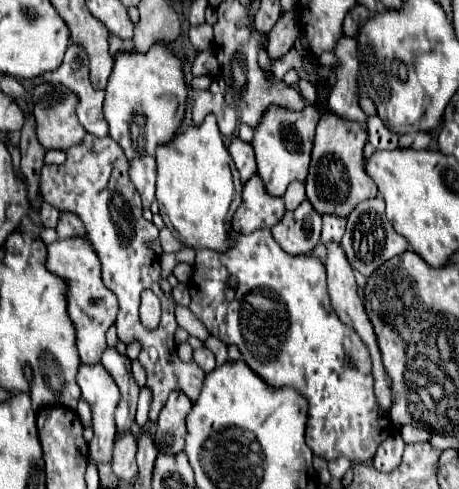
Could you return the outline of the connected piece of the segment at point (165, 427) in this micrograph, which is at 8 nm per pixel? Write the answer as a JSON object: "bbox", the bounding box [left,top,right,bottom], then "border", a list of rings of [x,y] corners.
{"bbox":[155,392,191,454],"border":[[[171,392],[167,404],[163,406],[157,422],[157,432],[155,432],[155,444],[159,452],[165,454],[177,454],[185,446],[185,420],[191,412],[191,398],[183,392]]]}

